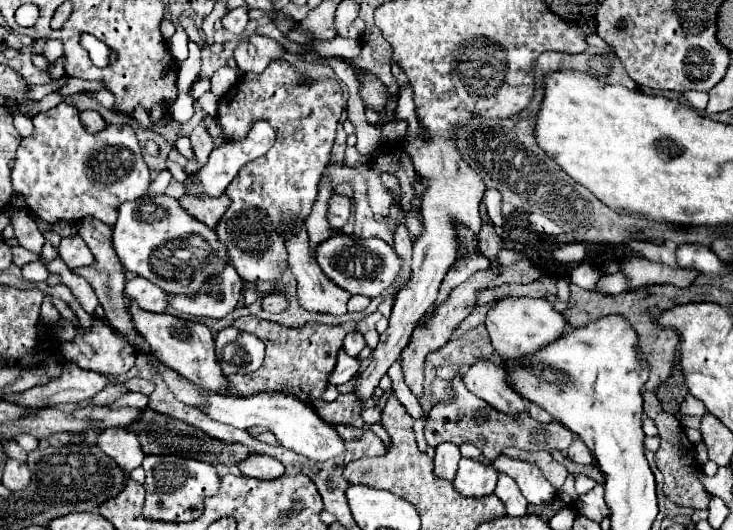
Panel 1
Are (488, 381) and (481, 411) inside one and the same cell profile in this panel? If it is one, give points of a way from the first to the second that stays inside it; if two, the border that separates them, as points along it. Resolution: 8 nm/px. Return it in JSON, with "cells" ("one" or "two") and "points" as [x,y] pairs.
{"cells":"two","points":[[463,377],[464,385],[476,397],[486,401],[488,405],[496,409],[497,412],[505,413],[510,417],[517,417],[522,413]]}

